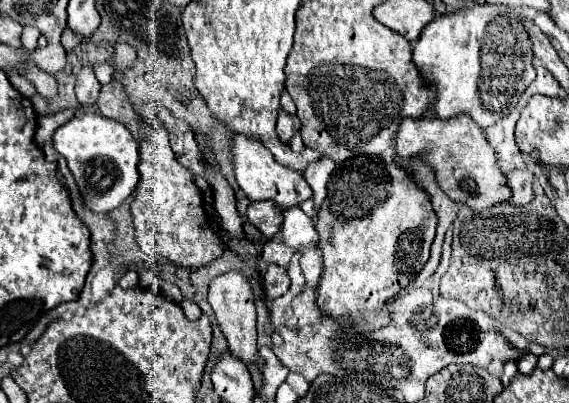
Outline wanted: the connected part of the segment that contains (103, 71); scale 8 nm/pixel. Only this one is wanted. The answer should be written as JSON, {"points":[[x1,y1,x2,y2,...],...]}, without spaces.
{"points":[[98,63,95,65,94,72,98,81,103,86,111,82,111,74,113,75,114,68,110,63]]}

